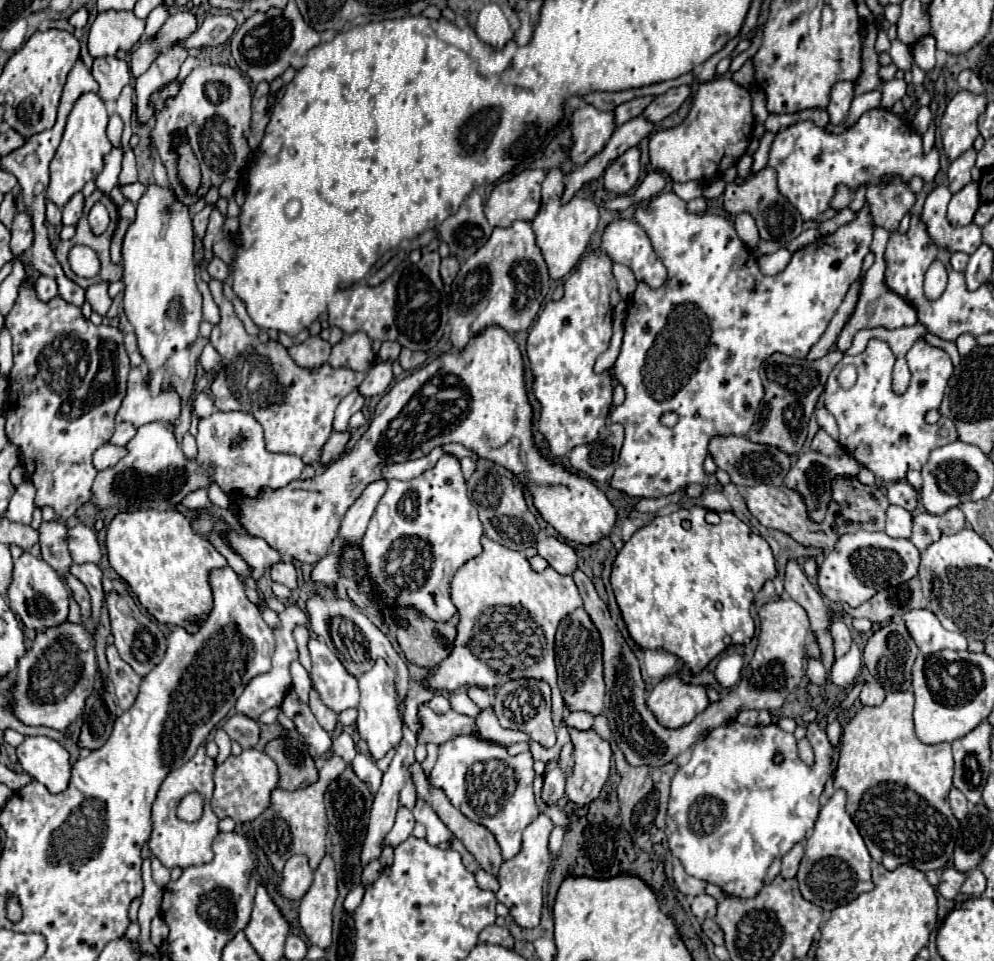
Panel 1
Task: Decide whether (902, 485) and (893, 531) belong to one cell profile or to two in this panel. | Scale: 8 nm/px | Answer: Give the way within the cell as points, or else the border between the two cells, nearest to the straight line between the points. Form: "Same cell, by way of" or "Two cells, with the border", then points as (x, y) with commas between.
Two cells, with the border (890, 505), (901, 506), (901, 508), (904, 508), (905, 510), (912, 512)

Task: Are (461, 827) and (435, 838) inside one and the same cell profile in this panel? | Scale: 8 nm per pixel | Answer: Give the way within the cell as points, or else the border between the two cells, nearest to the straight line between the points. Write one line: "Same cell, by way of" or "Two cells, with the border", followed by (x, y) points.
Two cells, with the border (418, 799), (423, 799), (430, 804), (430, 807), (439, 815), (445, 826), (451, 830), (454, 837)

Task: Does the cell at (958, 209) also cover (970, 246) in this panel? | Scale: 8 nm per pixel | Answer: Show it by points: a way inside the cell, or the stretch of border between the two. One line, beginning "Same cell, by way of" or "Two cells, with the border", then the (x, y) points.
Two cells, with the border (952, 193), (952, 198), (948, 205), (949, 222), (956, 227), (967, 226), (967, 224), (973, 223)

